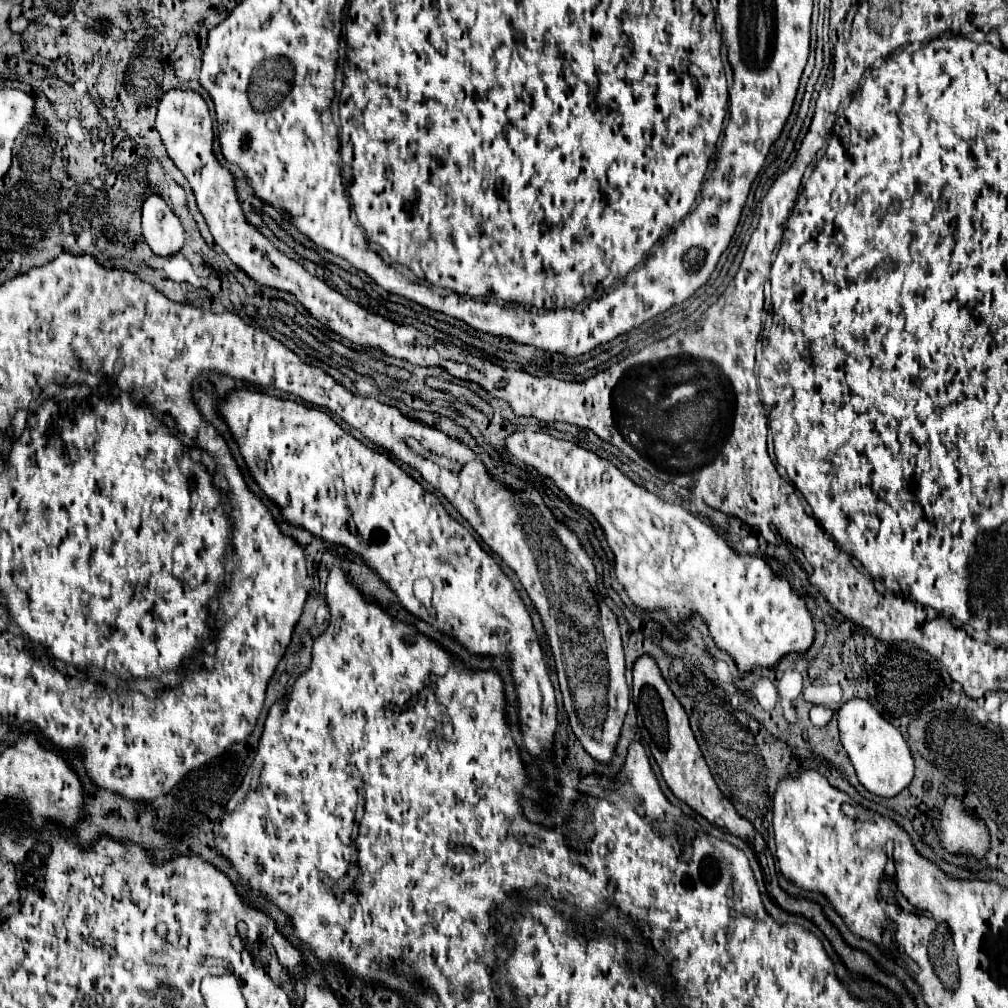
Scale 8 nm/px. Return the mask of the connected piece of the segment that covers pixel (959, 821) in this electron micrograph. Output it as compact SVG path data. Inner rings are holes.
M959 796L945 800L937 836L947 852L971 852L977 858L981 858L989 846L987 826L961 808Z

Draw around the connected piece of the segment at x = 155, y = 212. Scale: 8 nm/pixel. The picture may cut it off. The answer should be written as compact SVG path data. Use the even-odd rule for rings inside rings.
M153 194L143 204L143 236L157 256L173 256L185 246L185 230L167 202Z

